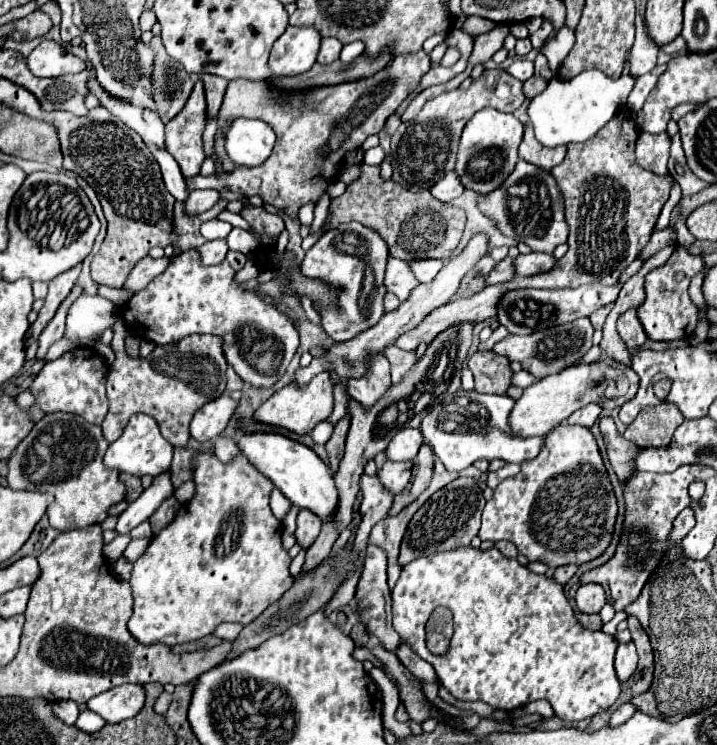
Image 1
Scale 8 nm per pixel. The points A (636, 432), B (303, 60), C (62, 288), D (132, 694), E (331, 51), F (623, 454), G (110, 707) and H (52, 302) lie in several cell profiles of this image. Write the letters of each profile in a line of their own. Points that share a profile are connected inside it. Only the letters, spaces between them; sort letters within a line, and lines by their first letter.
A
B
C H
D G
E
F

